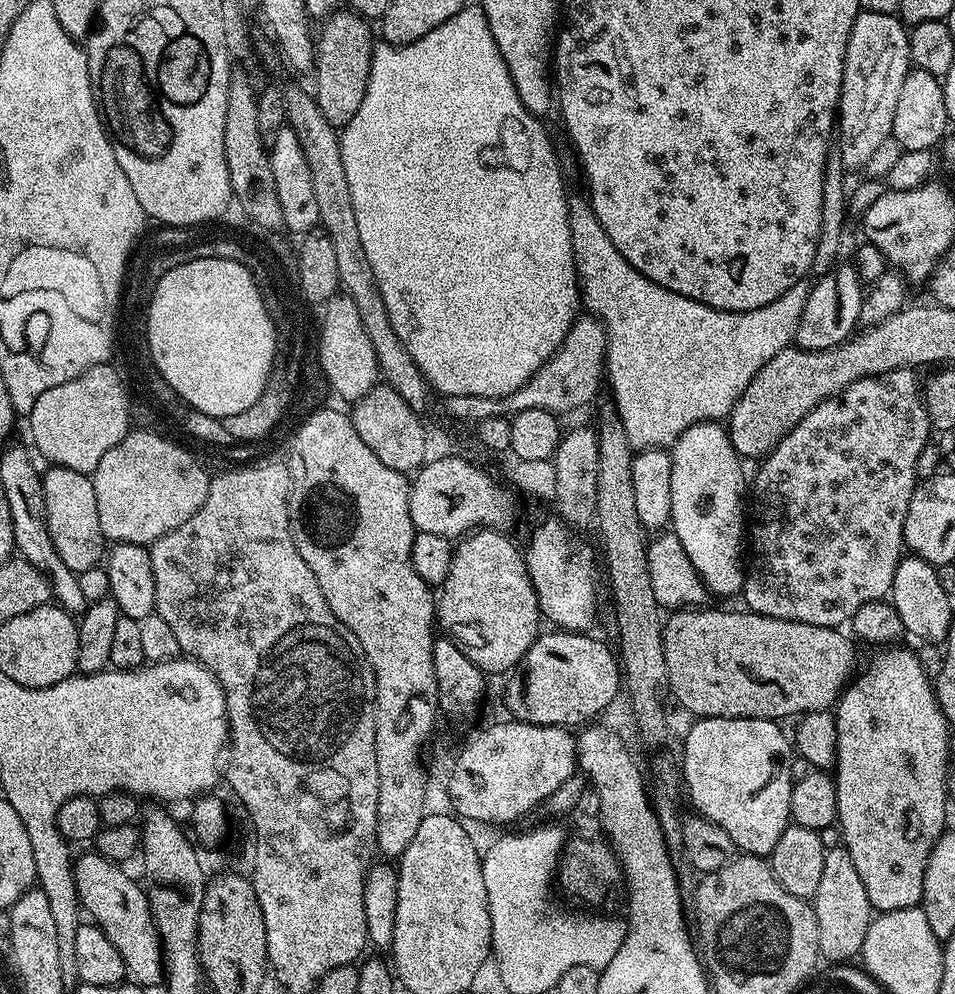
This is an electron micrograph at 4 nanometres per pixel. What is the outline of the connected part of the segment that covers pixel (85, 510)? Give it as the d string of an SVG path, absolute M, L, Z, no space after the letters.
M49 467L43 473L46 498L46 526L54 542L54 550L66 566L77 574L97 567L106 552L102 526L98 522L98 498L94 498L91 475L69 468Z

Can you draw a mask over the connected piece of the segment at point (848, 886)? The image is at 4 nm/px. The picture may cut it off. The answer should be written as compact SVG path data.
M842 846L829 847L826 851L826 863L822 865L822 878L814 907L818 918L821 957L825 961L833 960L836 966L855 961L864 951L866 930L874 919L874 909L870 898L866 898L866 886L862 886L862 878L858 878L858 870L854 870L850 854Z

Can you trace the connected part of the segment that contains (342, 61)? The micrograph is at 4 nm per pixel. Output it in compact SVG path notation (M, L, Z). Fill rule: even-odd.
M337 10L321 24L324 25L320 30L318 28L318 35L315 37L314 77L316 76L316 92L314 91L314 99L322 110L326 122L330 122L333 128L340 130L350 122L350 118L354 118L358 106L362 106L362 98L366 98L366 86L372 73L372 49L374 47L372 32L374 36L374 28L373 25L372 28L368 25L371 23L365 17L359 16L357 12L351 10Z

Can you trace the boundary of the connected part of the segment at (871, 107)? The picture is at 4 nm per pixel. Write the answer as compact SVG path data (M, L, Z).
M861 11L860 15L856 17L846 46L838 109L838 148L840 144L838 155L840 161L844 163L845 169L867 169L874 150L892 135L894 110L898 110L898 94L902 90L902 82L910 70L908 34L909 29L893 14Z

